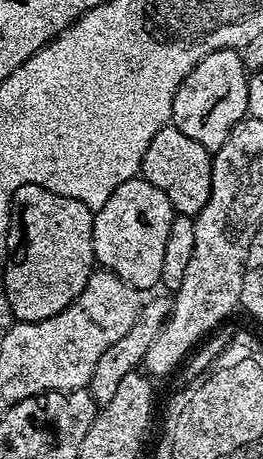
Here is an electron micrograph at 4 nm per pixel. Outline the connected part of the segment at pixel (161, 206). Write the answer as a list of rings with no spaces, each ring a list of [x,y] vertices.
[[[143,178],[123,182],[111,198],[96,209],[93,218],[93,259],[106,272],[114,272],[127,286],[138,290],[158,287],[163,274],[163,249],[175,213],[173,203]]]

